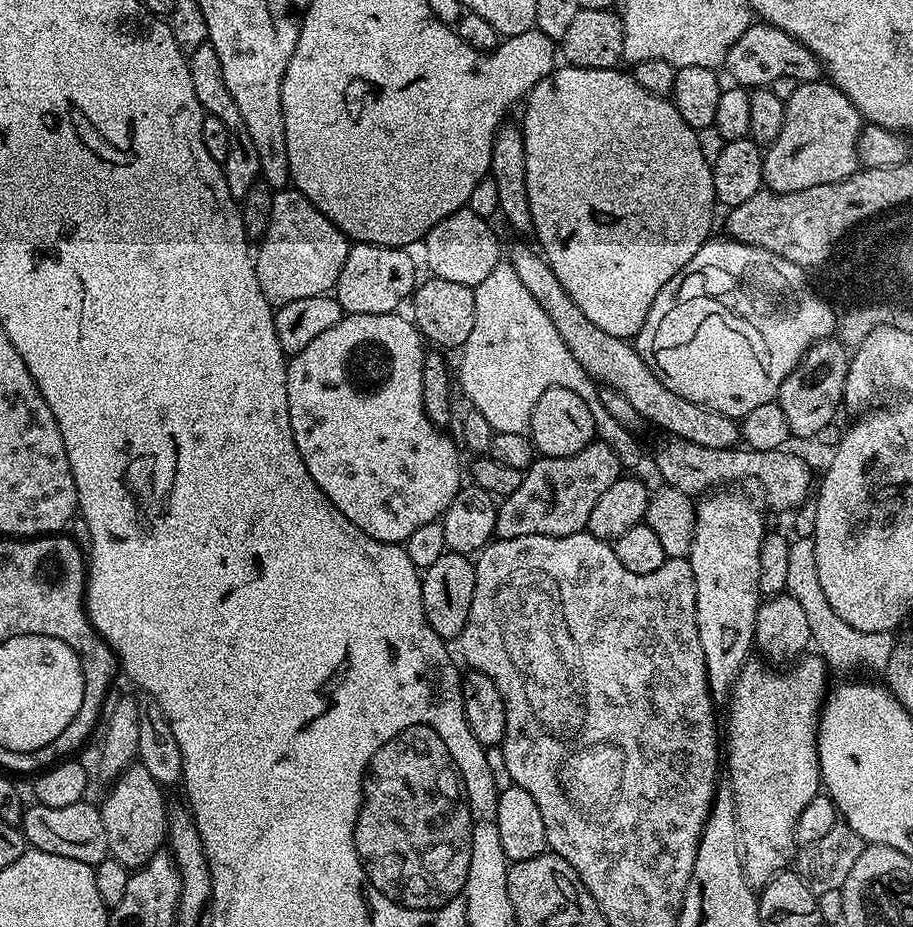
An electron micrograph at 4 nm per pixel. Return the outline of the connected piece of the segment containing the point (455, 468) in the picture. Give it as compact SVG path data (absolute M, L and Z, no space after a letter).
M341 315L338 326L318 334L306 350L287 361L286 394L296 449L322 494L370 538L403 545L418 526L437 523L443 517L460 492L462 481L457 441L433 424L422 406L425 341L411 319L400 315Z

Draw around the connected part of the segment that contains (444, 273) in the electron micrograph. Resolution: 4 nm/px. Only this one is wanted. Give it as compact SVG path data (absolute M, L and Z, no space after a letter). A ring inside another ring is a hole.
M465 206L460 211L442 218L438 226L434 226L424 235L422 247L424 260L428 263L432 276L442 278L446 282L462 282L467 288L475 289L476 285L482 282L482 278L486 278L486 274L490 274L490 270L494 270L496 265L501 263L502 252L500 256L500 244L496 241L495 230L478 213L471 212L470 209L471 207Z

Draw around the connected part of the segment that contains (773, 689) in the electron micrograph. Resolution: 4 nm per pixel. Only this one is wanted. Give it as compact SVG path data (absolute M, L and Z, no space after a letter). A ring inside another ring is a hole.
M805 654L787 670L769 670L760 664L745 664L726 701L726 776L728 772L732 783L744 877L756 890L793 863L798 852L798 817L810 798L821 795L816 731L820 709L830 691L830 669L819 655Z

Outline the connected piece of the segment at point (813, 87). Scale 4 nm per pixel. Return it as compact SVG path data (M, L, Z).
M823 79L797 83L794 94L784 105L784 121L782 134L772 144L767 145L764 152L764 184L769 192L793 192L806 190L810 186L822 186L830 182L845 180L858 171L856 147L860 137L862 117L860 112L838 90L835 84Z

